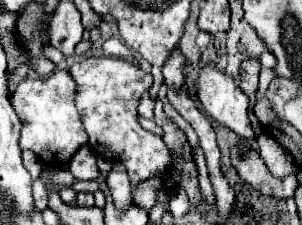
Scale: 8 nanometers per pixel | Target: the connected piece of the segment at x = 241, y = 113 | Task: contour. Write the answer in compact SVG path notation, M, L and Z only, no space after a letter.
M213 65L203 67L197 81L197 97L217 123L229 127L239 137L249 141L257 139L249 119L249 97L229 75L217 71Z

